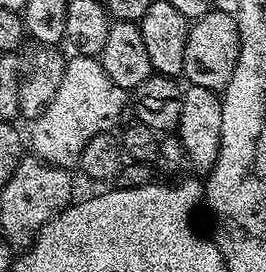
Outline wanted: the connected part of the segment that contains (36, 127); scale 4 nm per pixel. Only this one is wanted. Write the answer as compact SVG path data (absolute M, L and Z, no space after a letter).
M91 55L74 56L65 63L54 100L39 117L33 119L32 134L28 136L35 157L67 170L79 163L82 149L94 136L109 133L114 128L112 126L119 120L123 110L125 113L128 104L127 91L114 84L110 76L106 75L99 59Z

